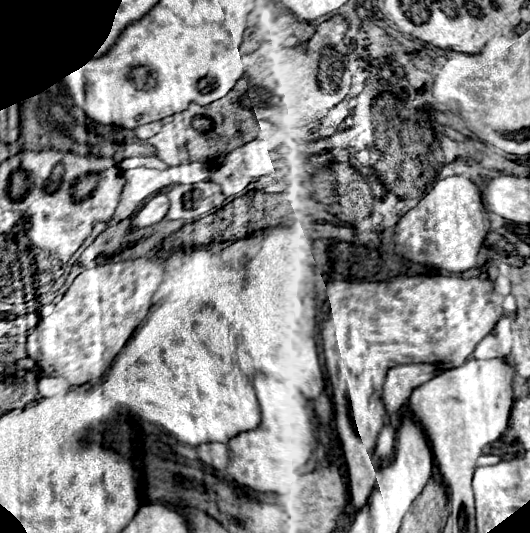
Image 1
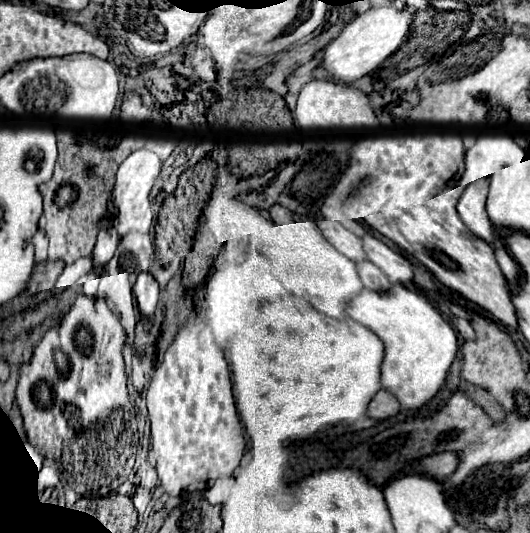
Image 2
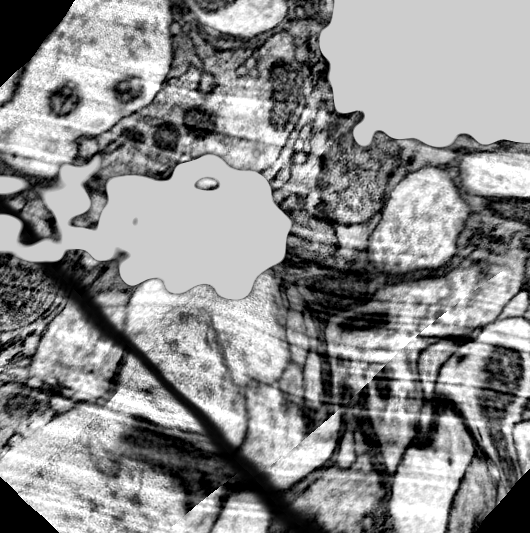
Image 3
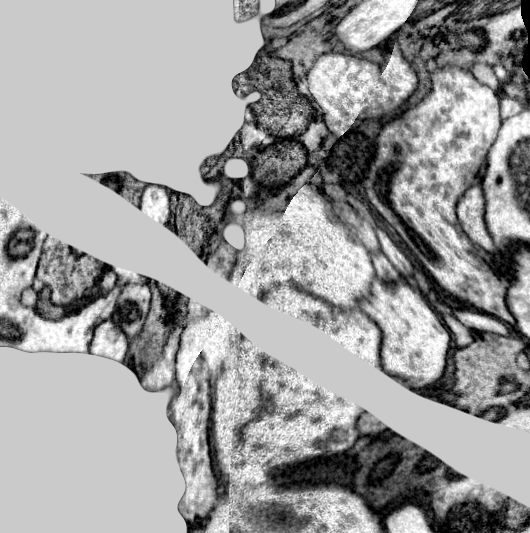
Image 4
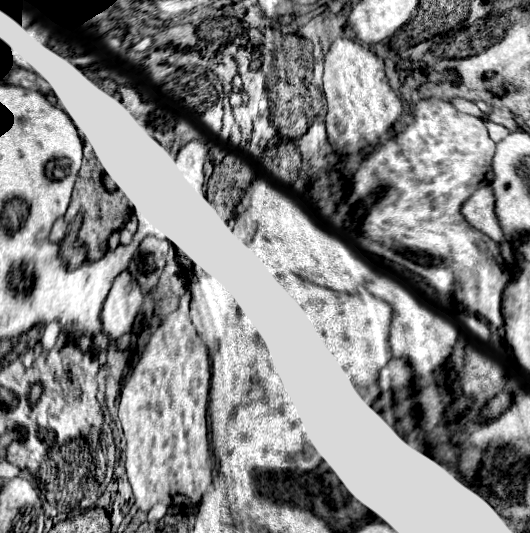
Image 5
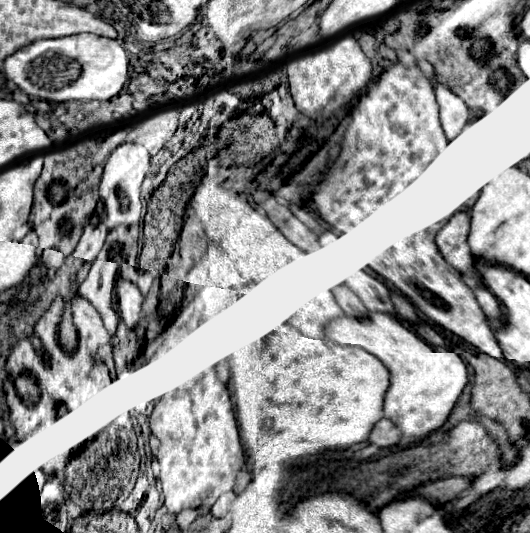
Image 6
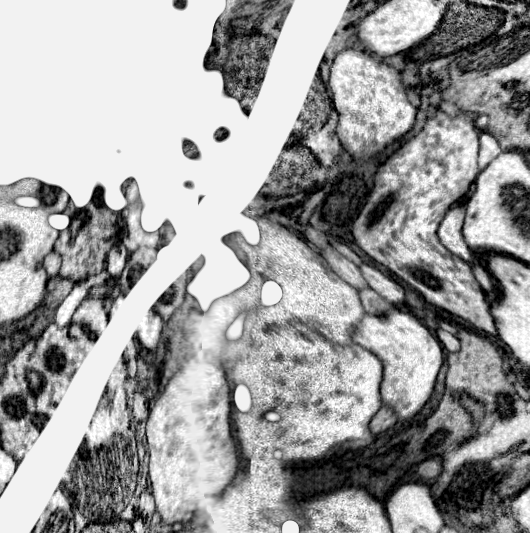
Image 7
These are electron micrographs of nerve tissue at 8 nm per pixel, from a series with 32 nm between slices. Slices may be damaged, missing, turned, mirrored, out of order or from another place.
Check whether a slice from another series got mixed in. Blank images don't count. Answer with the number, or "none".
none

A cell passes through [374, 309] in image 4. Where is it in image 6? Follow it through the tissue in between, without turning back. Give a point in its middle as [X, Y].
[427, 375]

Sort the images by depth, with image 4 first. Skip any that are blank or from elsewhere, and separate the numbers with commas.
4, 5, 3, 7, 2, 1, 6

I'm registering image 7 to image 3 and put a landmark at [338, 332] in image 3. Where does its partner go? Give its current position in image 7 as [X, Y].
[366, 235]

